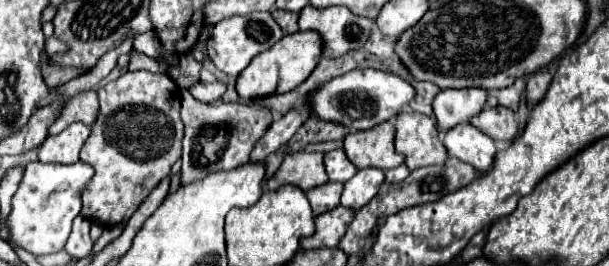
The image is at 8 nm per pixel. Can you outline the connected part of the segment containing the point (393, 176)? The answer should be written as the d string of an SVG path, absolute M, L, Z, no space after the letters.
M402 163L400 167L386 171L386 183L400 183L404 177L408 177L408 173L410 173L410 169Z

